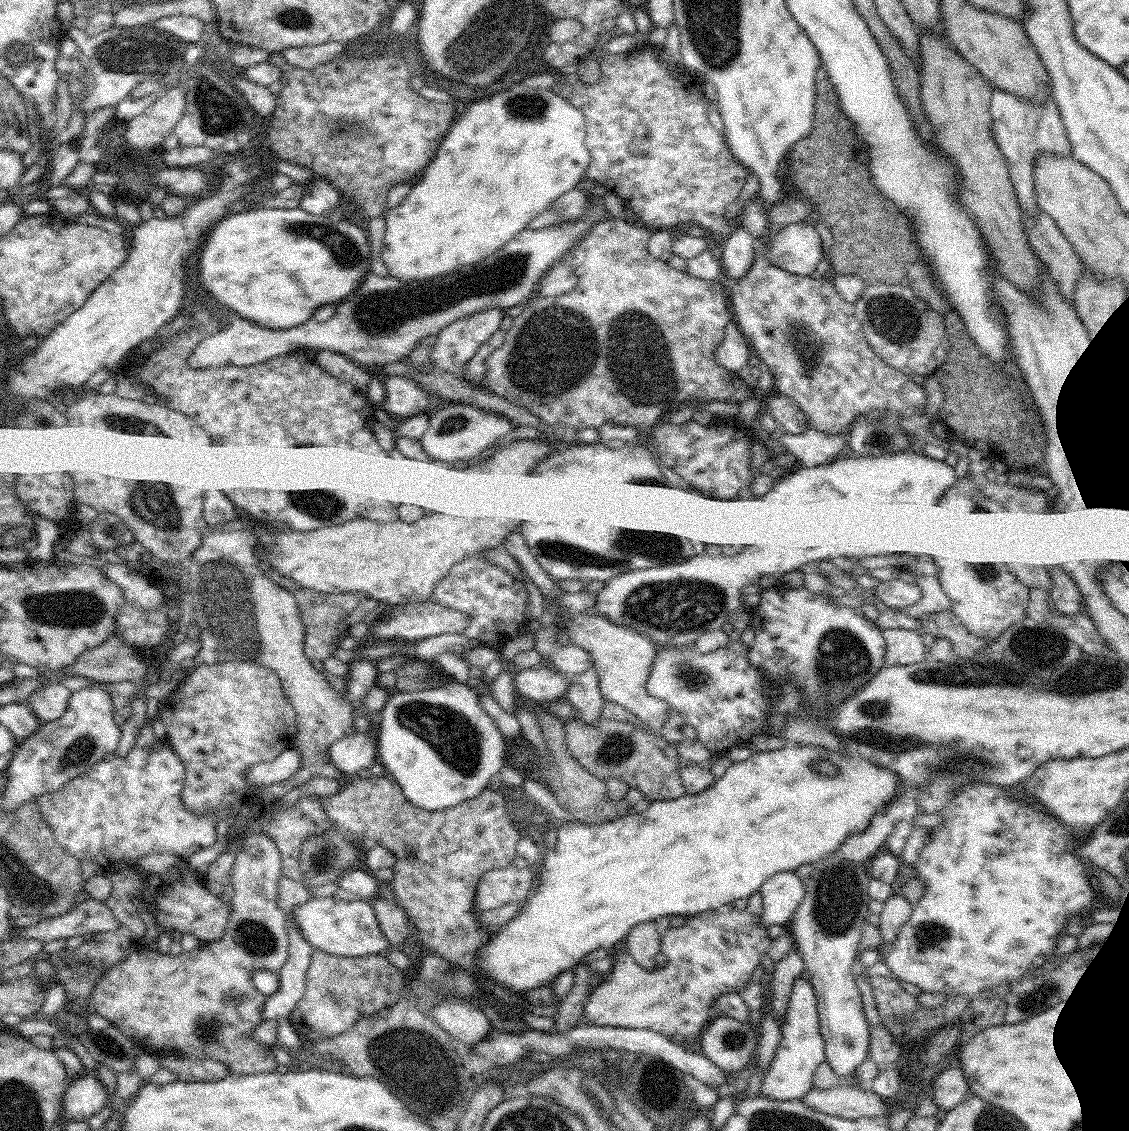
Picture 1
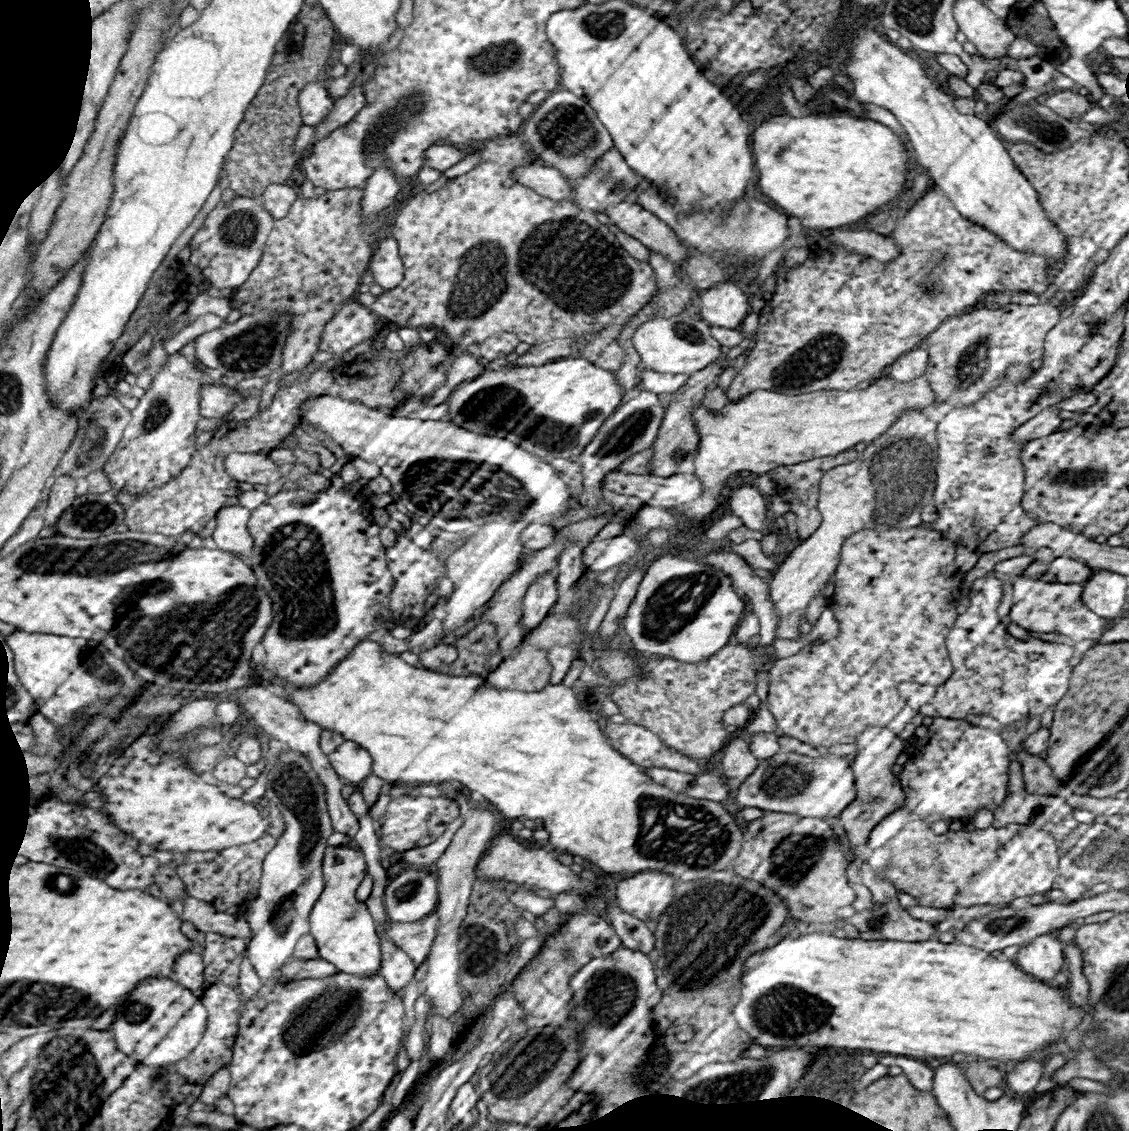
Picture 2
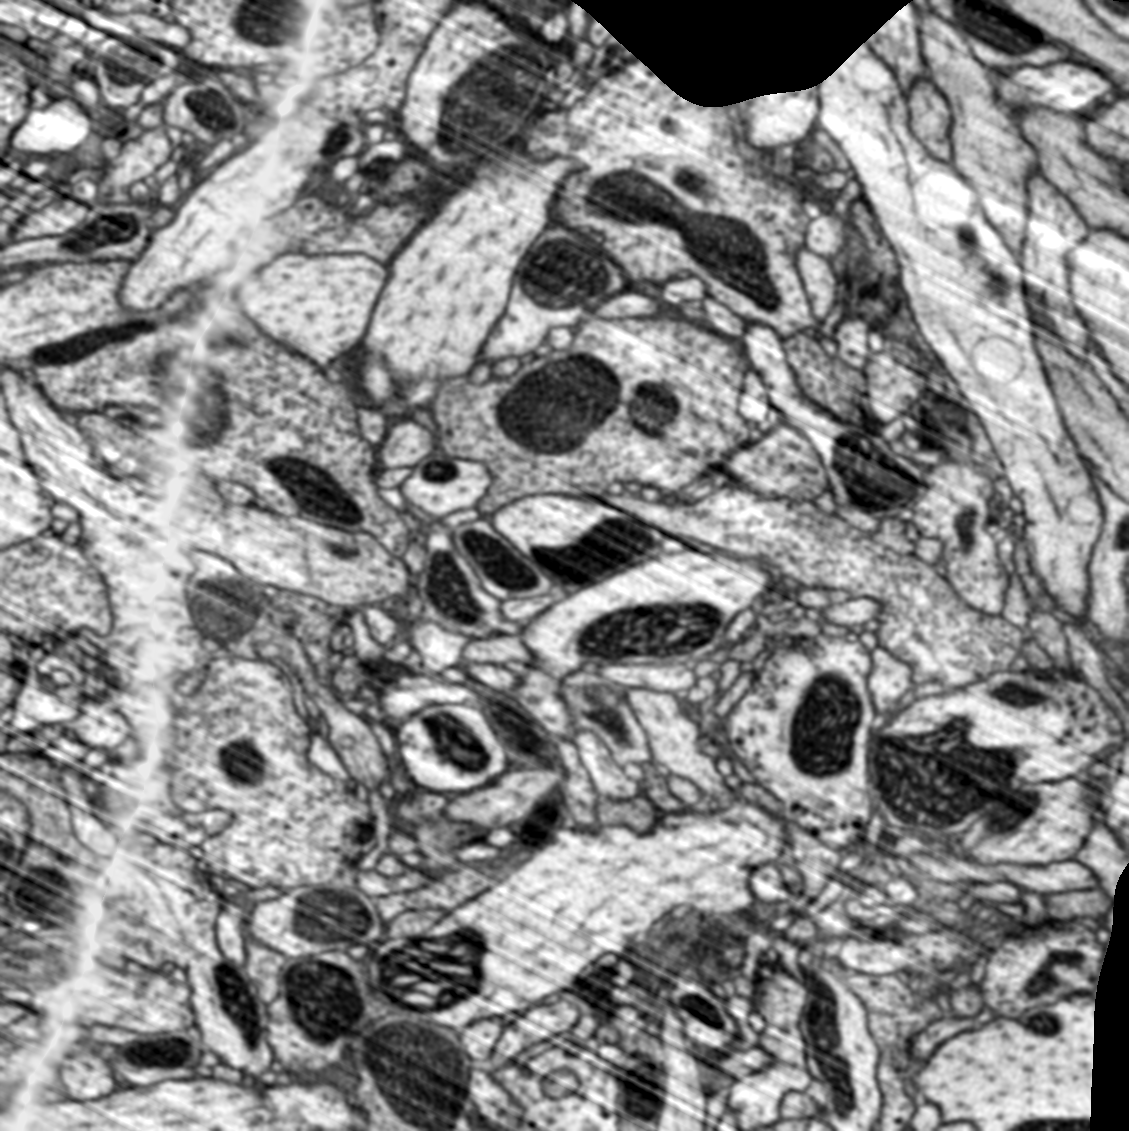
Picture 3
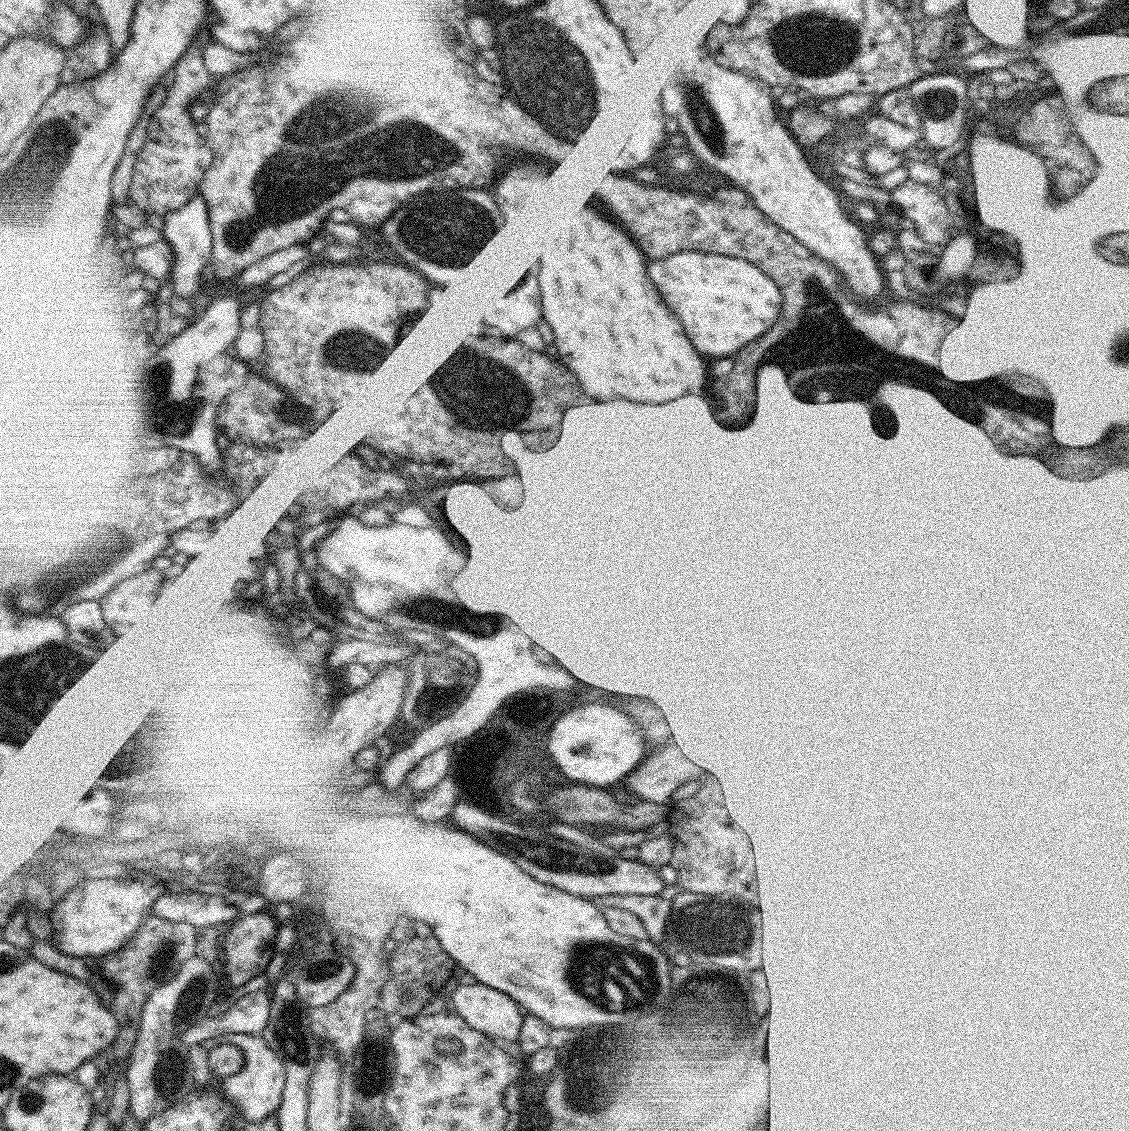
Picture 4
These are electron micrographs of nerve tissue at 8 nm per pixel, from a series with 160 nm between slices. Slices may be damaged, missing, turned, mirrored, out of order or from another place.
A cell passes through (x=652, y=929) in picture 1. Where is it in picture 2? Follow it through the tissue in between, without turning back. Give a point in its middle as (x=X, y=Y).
(x=457, y=867)

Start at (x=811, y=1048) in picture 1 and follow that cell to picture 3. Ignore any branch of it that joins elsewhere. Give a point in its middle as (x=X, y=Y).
(x=753, y=1100)

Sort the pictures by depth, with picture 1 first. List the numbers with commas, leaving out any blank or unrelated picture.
1, 2, 3, 4

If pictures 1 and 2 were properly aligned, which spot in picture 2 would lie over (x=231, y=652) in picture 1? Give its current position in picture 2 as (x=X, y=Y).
(x=898, y=520)

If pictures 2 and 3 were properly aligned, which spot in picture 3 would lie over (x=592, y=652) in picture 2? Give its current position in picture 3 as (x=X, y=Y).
(x=534, y=786)

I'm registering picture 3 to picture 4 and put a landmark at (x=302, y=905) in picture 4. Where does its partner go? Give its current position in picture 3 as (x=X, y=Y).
(x=726, y=942)

